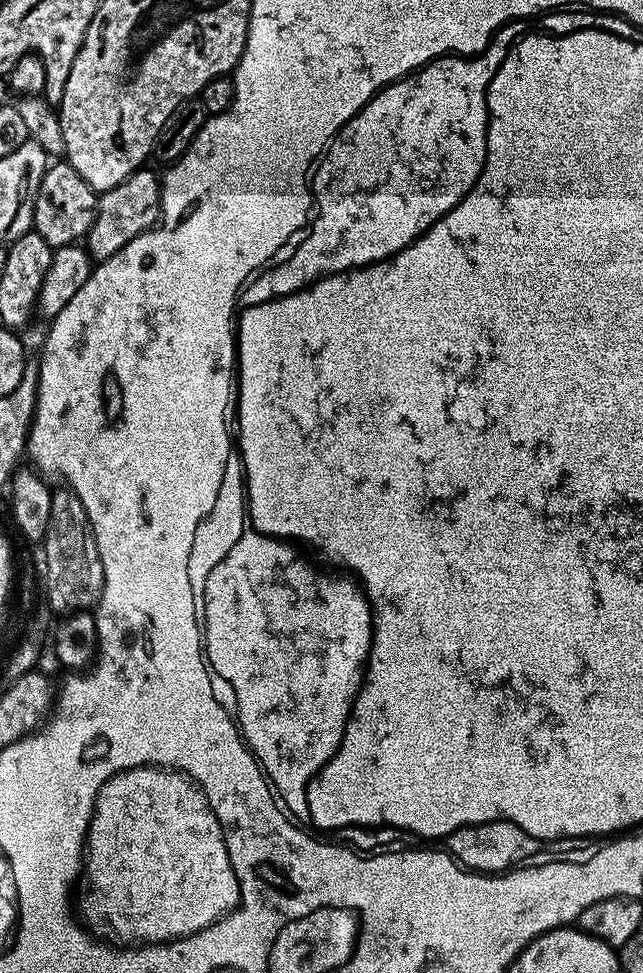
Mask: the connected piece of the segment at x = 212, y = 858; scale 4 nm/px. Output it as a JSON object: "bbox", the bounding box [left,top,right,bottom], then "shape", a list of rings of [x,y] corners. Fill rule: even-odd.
{"bbox":[78,766,240,946],"shape":[[[145,766],[132,768],[128,772],[119,772],[117,776],[113,776],[105,784],[100,785],[100,792],[96,796],[96,806],[92,809],[92,821],[88,823],[88,839],[84,842],[82,875],[78,881],[78,916],[101,941],[139,946],[155,940],[160,942],[181,940],[183,936],[194,934],[228,915],[229,912],[236,911],[240,897],[238,878],[234,874],[234,866],[228,857],[222,826],[214,810],[208,805],[208,799],[204,797],[204,793],[187,776],[159,766]],[[112,884],[117,884],[116,892],[112,889]]]}

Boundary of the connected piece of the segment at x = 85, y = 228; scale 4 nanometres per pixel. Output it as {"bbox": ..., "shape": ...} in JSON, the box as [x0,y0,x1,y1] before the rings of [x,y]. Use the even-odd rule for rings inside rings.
{"bbox":[32,163,97,250],"shape":[[[49,163],[38,186],[32,227],[35,232],[42,234],[42,238],[46,238],[46,242],[54,250],[75,245],[88,235],[96,217],[97,199],[96,191],[86,182],[86,178],[82,178],[82,174],[78,174],[78,170],[74,170],[72,164]]]}

